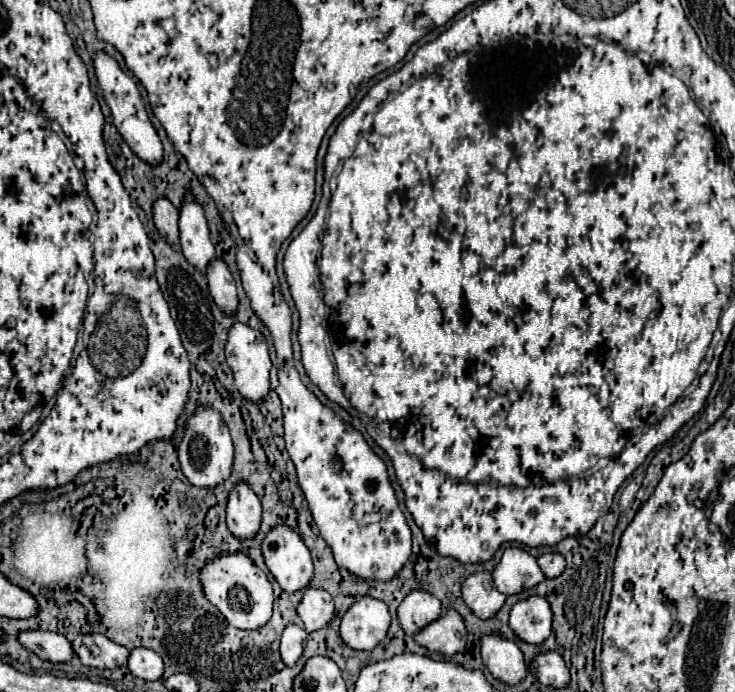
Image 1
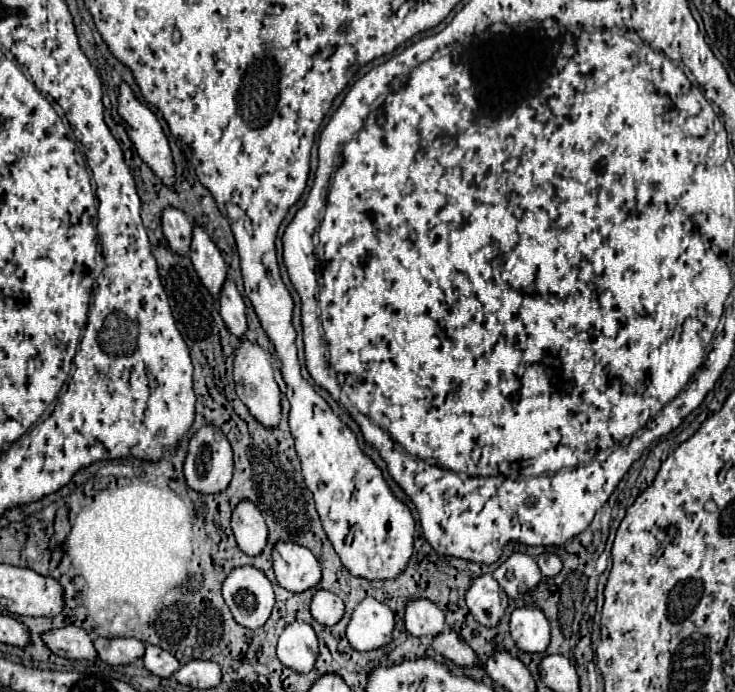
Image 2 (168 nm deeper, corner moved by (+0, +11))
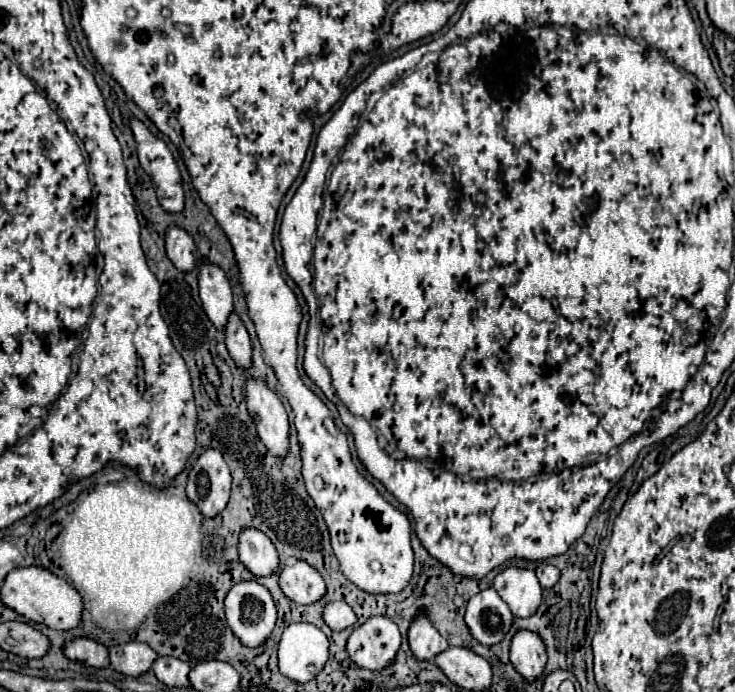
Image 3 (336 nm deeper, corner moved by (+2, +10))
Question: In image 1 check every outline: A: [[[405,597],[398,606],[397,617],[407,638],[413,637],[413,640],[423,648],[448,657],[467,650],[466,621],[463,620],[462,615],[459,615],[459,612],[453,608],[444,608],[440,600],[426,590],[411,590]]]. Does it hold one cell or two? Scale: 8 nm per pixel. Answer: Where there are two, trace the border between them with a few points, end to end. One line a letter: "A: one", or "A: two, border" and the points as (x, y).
A: two, border (444, 608), (438, 617), (426, 624), (413, 637)

